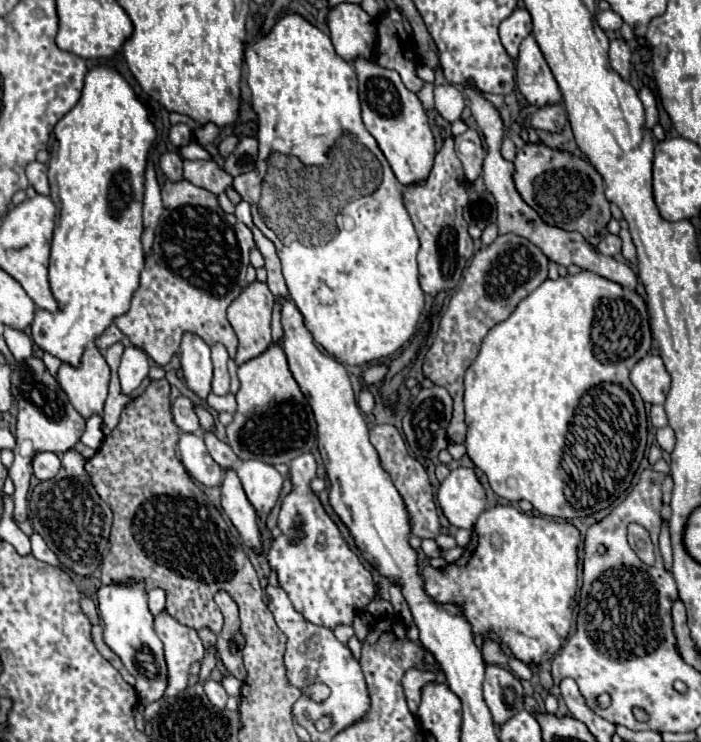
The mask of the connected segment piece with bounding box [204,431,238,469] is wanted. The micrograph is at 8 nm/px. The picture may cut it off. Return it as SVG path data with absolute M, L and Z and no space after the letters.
M212 431L204 433L204 441L206 441L206 447L208 447L212 459L214 459L222 469L234 467L234 463L238 461L238 457L234 457L234 451L230 449L228 443L220 441L220 439L216 437L216 433L212 433Z

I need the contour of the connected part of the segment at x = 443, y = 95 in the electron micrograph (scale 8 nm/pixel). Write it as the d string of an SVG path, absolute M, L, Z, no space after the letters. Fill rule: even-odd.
M446 83L446 85L436 85L434 87L434 99L436 99L436 111L446 119L446 121L456 121L460 119L460 113L464 109L464 95L460 93L458 87Z

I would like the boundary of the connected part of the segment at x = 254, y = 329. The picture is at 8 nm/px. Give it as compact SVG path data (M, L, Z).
M252 283L248 285L240 297L228 307L228 321L236 331L236 337L240 341L238 345L238 355L236 355L236 365L240 367L242 363L262 355L270 345L272 345L272 333L270 333L270 319L272 319L272 307L274 307L274 295L264 283Z

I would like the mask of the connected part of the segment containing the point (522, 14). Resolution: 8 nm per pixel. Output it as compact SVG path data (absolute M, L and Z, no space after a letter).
M516 9L508 19L500 23L500 41L512 59L518 57L518 47L522 39L528 37L530 33L532 33L532 19L526 9Z

